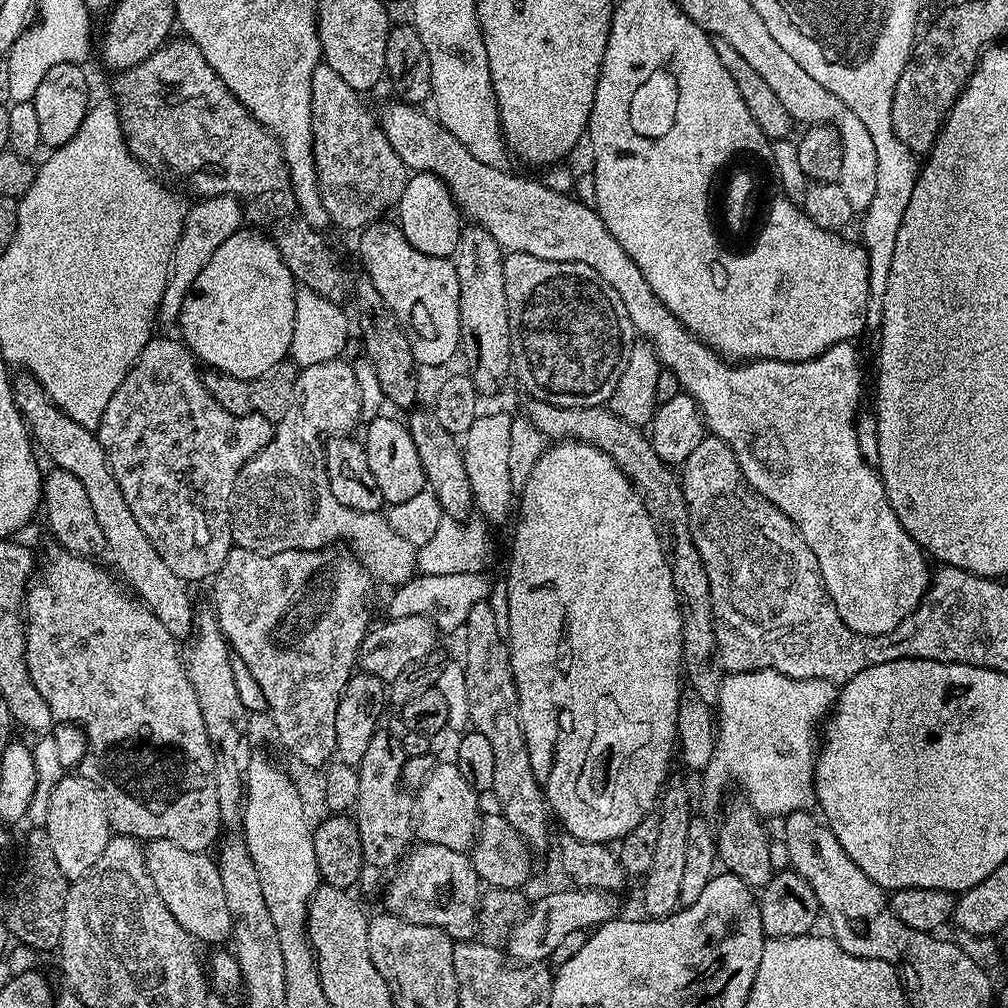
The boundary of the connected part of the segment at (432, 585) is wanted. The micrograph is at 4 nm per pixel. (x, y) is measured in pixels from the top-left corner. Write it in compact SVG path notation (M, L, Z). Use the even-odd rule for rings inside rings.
M460 572L458 574L440 574L440 575L426 575L418 574L408 580L407 583L401 585L395 592L395 602L399 605L396 609L397 613L402 616L424 616L426 619L435 624L437 631L452 632L459 631L470 614L470 610L475 605L483 603L489 599L490 580L488 574L481 572L466 573Z

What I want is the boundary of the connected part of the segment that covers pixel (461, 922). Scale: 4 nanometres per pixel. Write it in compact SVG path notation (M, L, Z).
M423 842L417 844L417 848L416 845L409 847L399 861L398 867L391 873L393 874L392 881L389 882L388 889L384 892L384 900L388 903L387 911L399 914L415 924L441 928L443 932L452 937L453 941L473 939L477 935L476 912L480 908L482 881L474 870L471 855L468 852L450 850L450 846Z

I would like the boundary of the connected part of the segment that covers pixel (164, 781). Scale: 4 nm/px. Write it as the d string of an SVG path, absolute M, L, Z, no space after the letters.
M51 546L44 552L44 569L39 569L34 583L29 587L24 601L24 657L30 674L30 682L38 689L38 694L46 698L46 706L50 706L53 721L77 720L88 735L88 748L96 759L96 779L98 791L104 801L108 813L108 822L113 833L130 836L140 842L150 840L169 840L182 850L207 853L208 847L217 843L222 832L218 794L214 786L214 754L210 746L210 738L206 734L206 722L202 722L202 710L198 710L198 697L194 694L194 686L190 686L190 678L184 669L181 653L176 652L178 641L172 637L165 626L162 626L155 614L145 607L139 599L127 596L116 585L117 577L96 565L95 559L86 556L75 556L73 552L59 546Z

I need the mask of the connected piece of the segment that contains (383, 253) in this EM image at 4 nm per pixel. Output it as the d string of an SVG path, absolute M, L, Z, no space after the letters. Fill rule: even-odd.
M384 223L369 224L359 233L363 271L370 278L370 282L374 282L374 290L378 290L378 294L384 299L384 305L391 310L396 321L408 335L410 350L414 354L417 365L444 364L455 352L457 355L460 348L460 287L456 265L451 259L427 256L422 254L422 250L414 250L414 246L406 242L399 223Z

